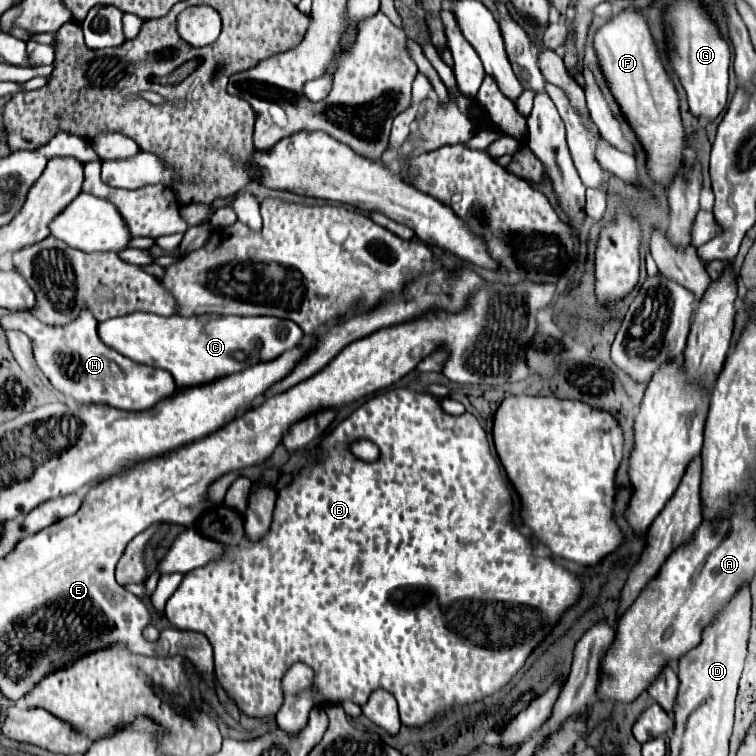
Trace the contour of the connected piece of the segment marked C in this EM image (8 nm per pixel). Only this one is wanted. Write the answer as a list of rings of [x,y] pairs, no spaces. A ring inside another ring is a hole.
[[[133,313],[99,323],[99,339],[129,357],[135,363],[161,367],[169,371],[177,387],[195,387],[219,377],[239,373],[259,361],[271,361],[283,351],[295,347],[303,331],[289,319],[279,317],[233,317],[233,315],[205,315],[205,317],[159,317],[153,313]]]

